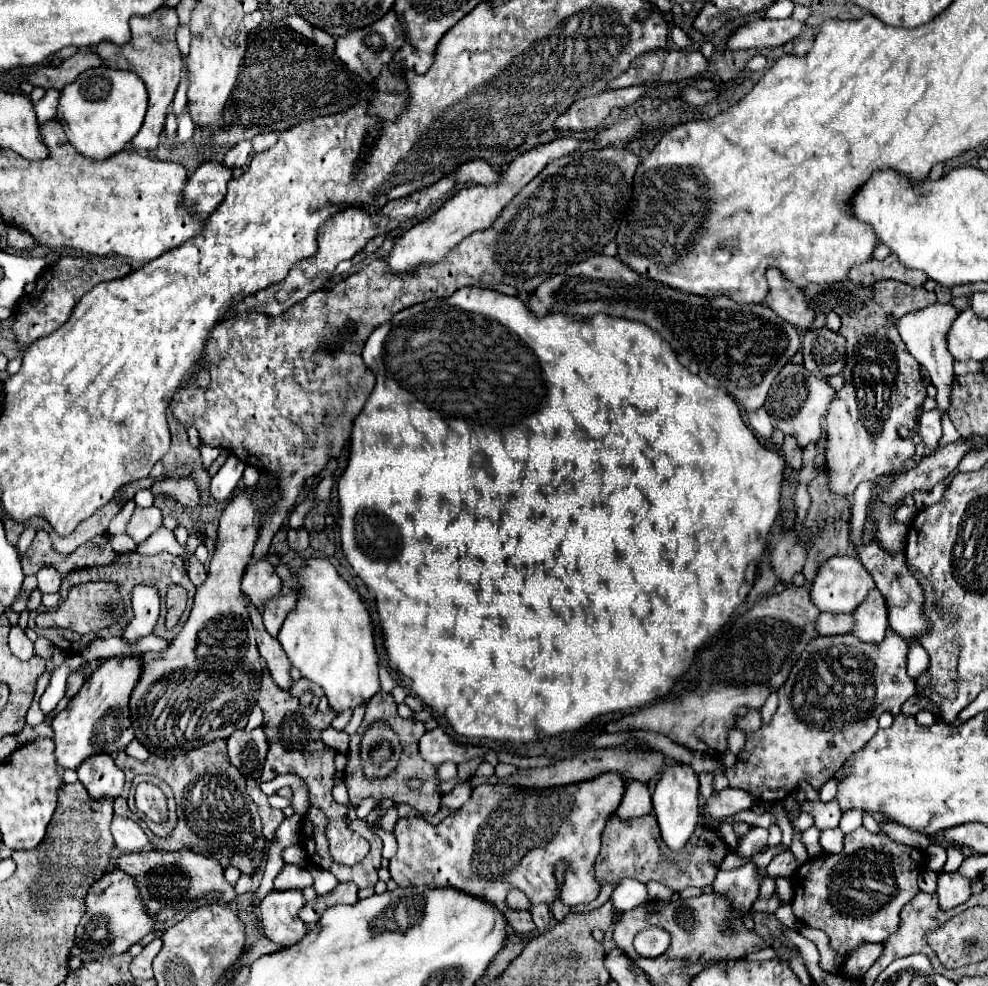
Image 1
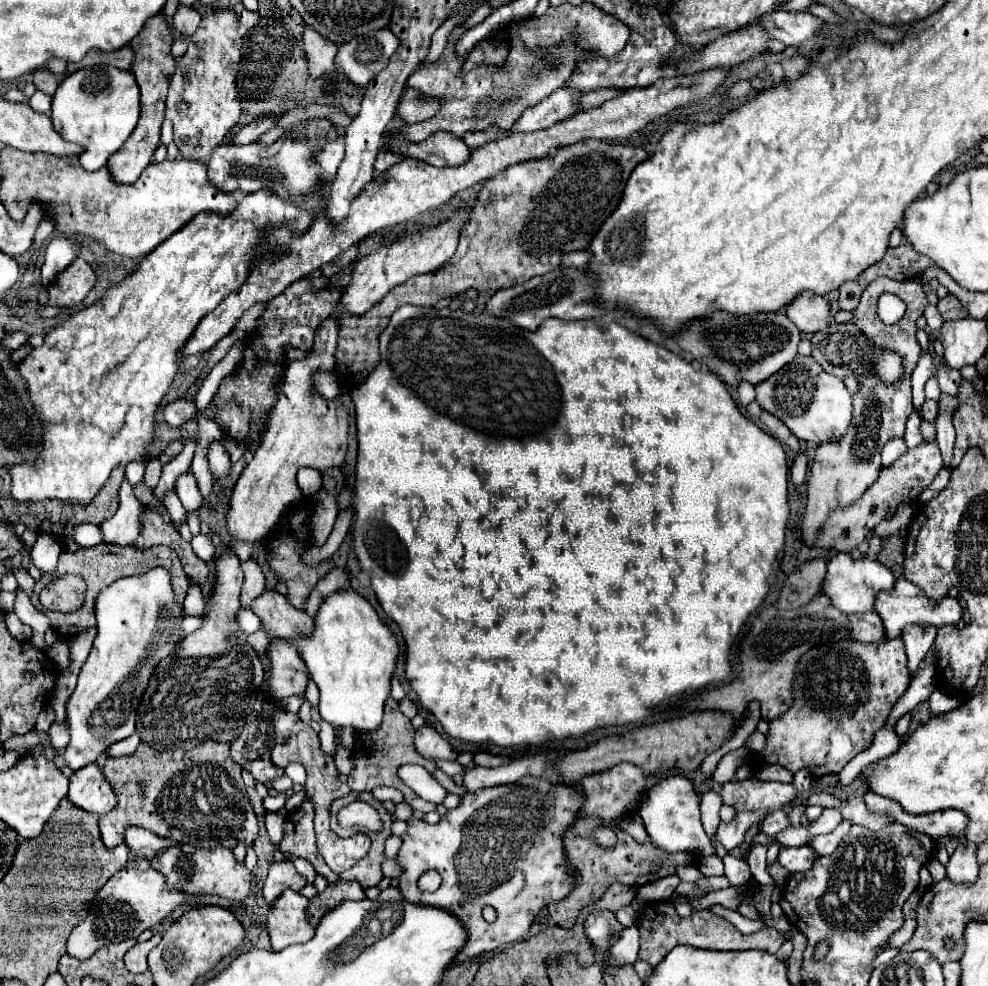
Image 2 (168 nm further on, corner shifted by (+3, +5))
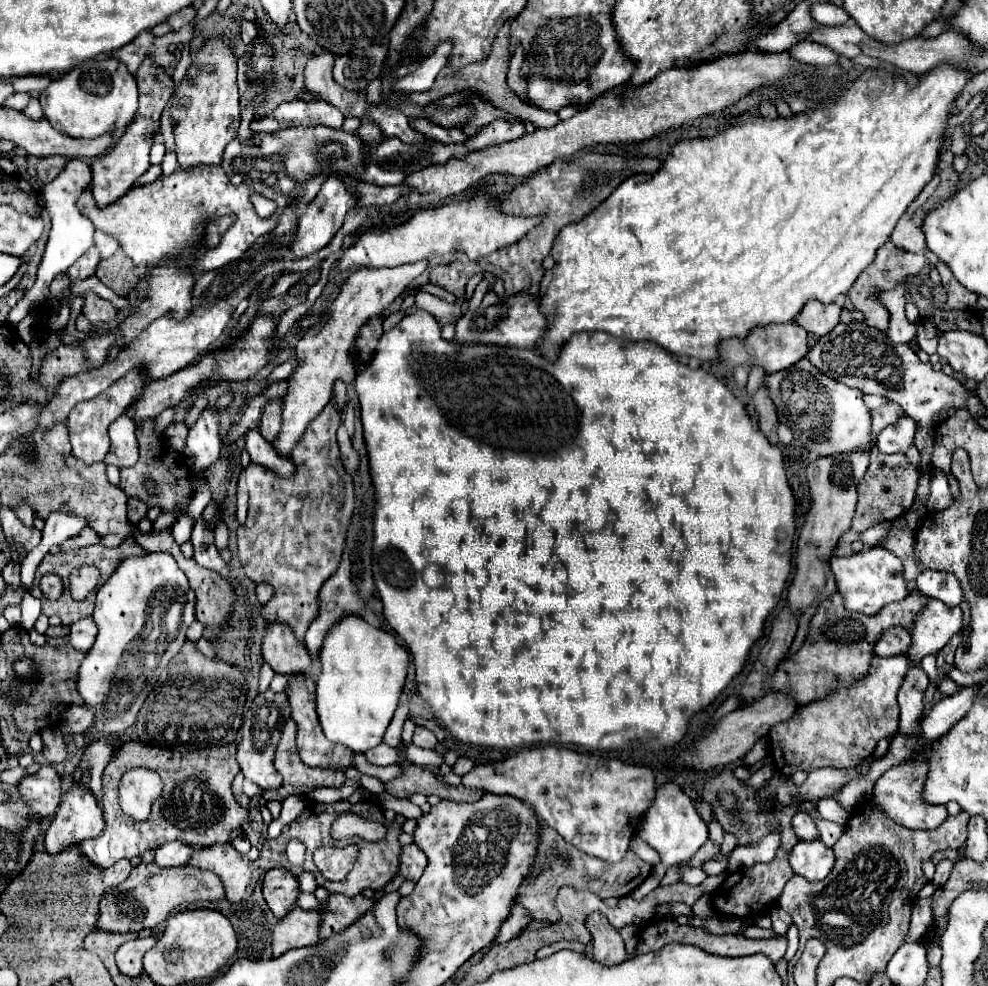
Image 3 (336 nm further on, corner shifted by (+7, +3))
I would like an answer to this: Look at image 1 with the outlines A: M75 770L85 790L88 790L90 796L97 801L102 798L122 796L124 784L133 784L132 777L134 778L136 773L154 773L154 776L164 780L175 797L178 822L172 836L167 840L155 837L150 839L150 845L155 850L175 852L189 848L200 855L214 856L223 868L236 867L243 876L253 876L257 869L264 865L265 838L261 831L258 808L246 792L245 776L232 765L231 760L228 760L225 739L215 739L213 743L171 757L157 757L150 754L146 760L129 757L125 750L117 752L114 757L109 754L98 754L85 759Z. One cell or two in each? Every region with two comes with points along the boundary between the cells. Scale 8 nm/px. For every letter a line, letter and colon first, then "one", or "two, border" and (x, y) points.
A: two, border (114, 757), (115, 764), (124, 774), (125, 782)

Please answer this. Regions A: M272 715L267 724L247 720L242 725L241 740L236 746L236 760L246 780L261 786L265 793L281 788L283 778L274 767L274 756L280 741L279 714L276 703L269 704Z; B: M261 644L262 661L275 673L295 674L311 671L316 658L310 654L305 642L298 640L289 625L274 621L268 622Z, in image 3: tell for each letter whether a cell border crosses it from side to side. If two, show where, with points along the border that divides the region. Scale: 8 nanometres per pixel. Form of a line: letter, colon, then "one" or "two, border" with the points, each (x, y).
A: one
B: one

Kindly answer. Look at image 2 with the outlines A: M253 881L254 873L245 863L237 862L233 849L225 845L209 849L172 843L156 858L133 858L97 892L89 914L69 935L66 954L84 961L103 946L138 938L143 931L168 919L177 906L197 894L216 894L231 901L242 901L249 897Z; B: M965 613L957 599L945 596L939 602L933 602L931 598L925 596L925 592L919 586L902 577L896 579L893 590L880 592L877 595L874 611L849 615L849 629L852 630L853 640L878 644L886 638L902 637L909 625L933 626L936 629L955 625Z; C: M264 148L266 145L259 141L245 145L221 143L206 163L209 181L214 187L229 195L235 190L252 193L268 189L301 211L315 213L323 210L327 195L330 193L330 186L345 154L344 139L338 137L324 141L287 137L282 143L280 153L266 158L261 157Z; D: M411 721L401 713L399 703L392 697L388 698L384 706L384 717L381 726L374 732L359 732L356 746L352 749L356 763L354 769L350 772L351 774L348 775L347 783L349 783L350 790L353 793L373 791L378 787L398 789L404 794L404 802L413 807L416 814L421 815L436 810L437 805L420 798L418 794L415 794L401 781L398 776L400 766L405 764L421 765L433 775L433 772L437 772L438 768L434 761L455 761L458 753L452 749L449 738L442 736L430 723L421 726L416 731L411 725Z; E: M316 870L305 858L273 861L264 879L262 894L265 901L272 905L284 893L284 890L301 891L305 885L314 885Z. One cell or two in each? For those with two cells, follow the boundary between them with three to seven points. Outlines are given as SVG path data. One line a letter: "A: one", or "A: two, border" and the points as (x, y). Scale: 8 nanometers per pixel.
A: two, border (150, 859), (150, 863), (164, 877), (166, 885), (169, 888), (181, 889), (188, 897)
B: two, border (873, 611), (880, 617), (884, 633), (887, 637)
C: one
D: two, border (416, 731), (413, 736), (414, 747), (422, 756), (433, 761)
E: two, border (291, 859), (291, 863), (296, 871), (308, 882)

